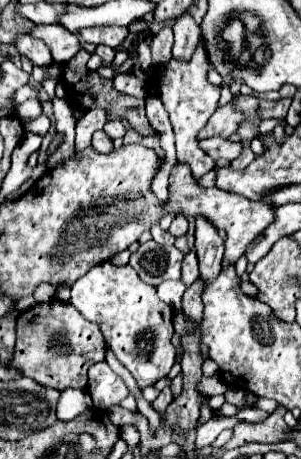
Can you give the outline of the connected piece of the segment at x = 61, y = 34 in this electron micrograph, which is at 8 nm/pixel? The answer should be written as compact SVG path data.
M39 24L39 26L35 26L31 36L41 38L49 46L53 60L57 64L69 62L69 58L73 58L83 48L81 40L75 34L69 34L69 30L57 26L57 24Z

